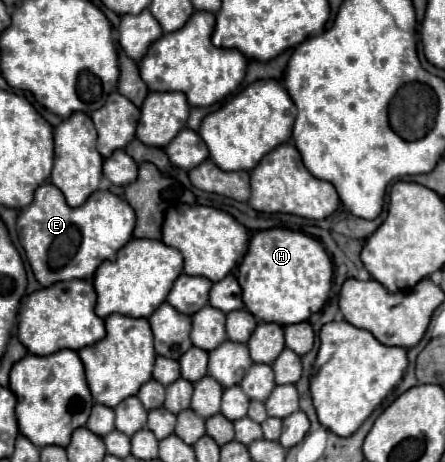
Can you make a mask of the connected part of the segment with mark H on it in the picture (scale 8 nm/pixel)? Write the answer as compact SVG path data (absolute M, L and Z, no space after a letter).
M270 228L252 235L236 278L242 286L242 300L258 322L288 326L323 309L331 291L332 272L332 260L318 238L288 228Z

